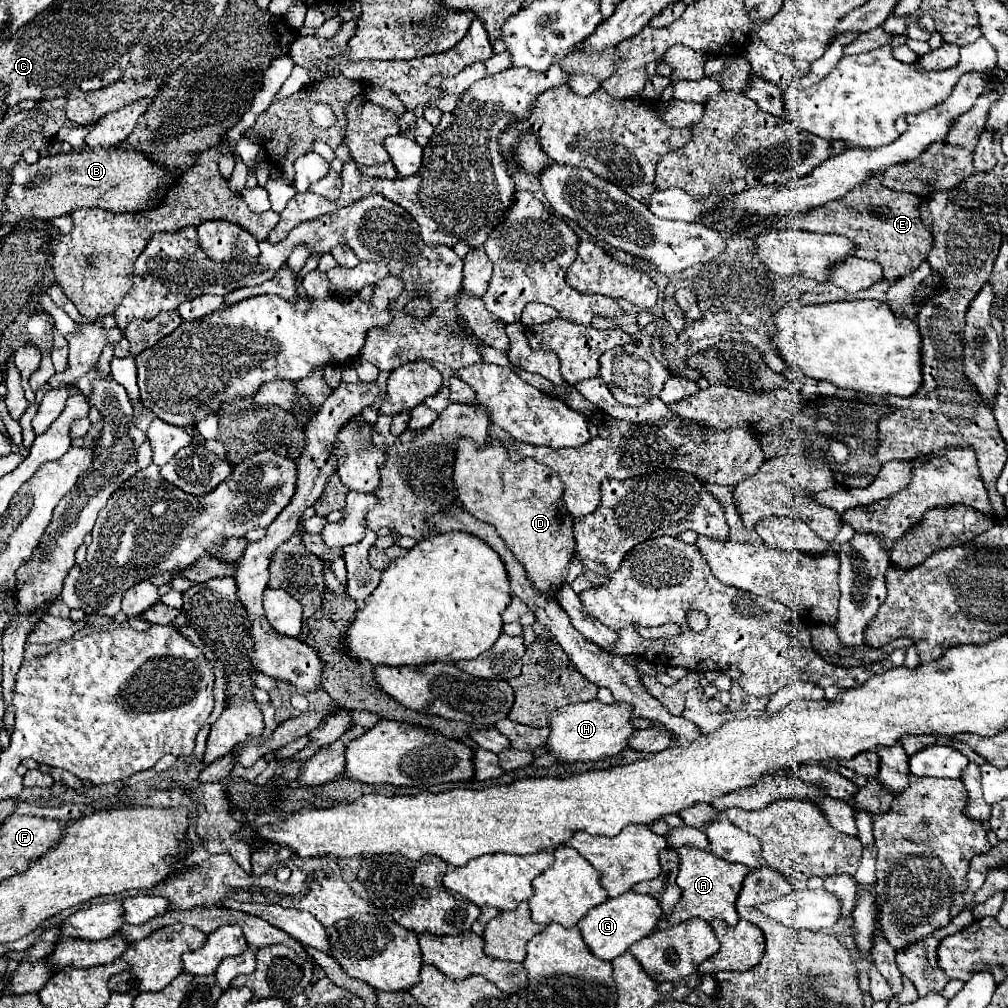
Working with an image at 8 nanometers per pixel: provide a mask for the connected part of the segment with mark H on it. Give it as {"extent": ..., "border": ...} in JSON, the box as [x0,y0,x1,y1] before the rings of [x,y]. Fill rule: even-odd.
{"extent":[543,699,635,763],"border":[[[597,699],[585,703],[571,703],[549,715],[551,733],[543,747],[549,755],[553,755],[557,761],[563,763],[599,761],[603,757],[613,757],[627,747],[627,739],[635,731],[629,721],[631,721],[631,707],[623,703],[605,705]]]}

